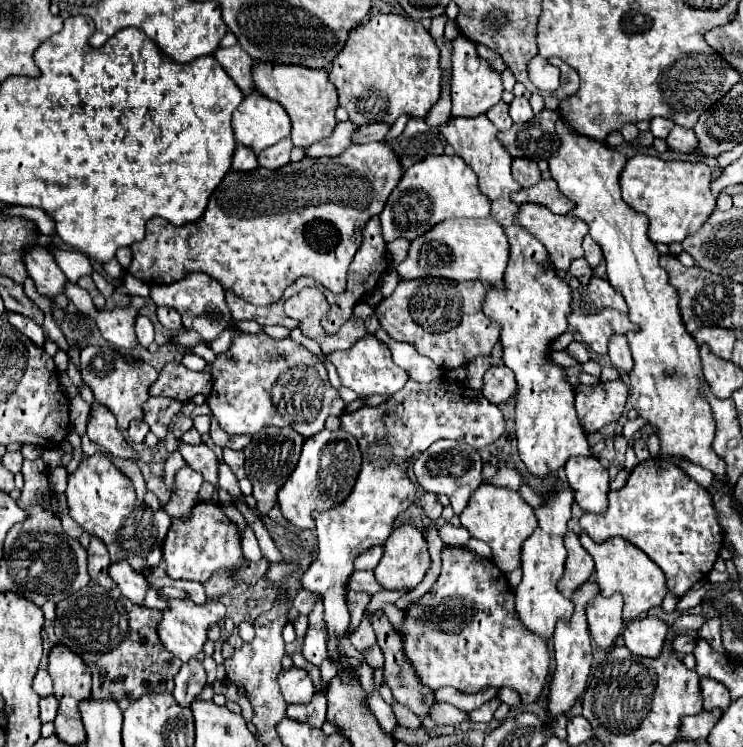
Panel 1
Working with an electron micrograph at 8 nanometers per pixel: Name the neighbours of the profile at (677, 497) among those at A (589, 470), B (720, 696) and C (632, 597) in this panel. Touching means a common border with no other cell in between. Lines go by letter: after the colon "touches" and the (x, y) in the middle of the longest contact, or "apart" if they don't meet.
A: touches (606, 506)
B: apart
C: touches (636, 547)

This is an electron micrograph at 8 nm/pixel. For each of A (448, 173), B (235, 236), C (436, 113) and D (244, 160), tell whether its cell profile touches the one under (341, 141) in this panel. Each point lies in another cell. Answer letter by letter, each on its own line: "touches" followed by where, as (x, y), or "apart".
A: apart
B: touches (330, 156)
C: apart
D: apart

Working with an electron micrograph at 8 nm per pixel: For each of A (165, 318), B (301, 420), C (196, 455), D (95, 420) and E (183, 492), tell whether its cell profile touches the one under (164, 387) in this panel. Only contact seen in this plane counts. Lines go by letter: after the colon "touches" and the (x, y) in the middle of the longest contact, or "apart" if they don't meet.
A: apart
B: touches (211, 384)
C: apart
D: apart
E: apart

